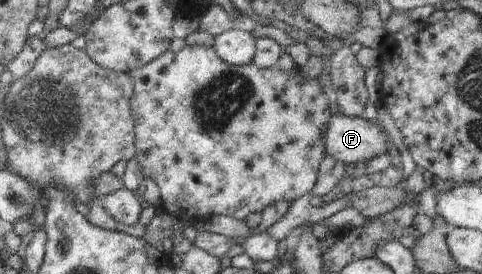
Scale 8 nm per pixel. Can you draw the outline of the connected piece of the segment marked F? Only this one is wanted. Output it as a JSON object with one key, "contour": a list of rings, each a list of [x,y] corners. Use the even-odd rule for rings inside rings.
{"contour":[[[336,114],[328,120],[328,127],[324,130],[324,144],[326,144],[326,154],[332,156],[336,162],[343,162],[346,166],[356,166],[359,162],[371,161],[387,152],[388,136],[372,120]]]}

